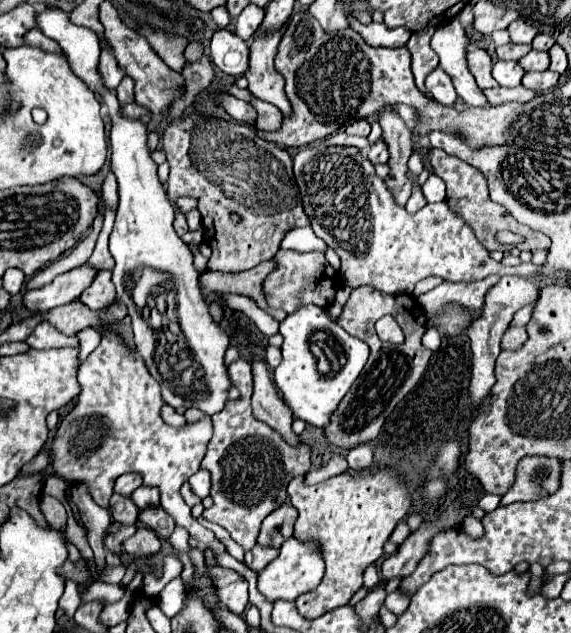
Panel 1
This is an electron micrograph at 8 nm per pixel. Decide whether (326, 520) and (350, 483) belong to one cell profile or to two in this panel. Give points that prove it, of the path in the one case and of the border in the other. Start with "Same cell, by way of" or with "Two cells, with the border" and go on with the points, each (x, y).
Same cell, by way of (327, 509), (341, 506)

